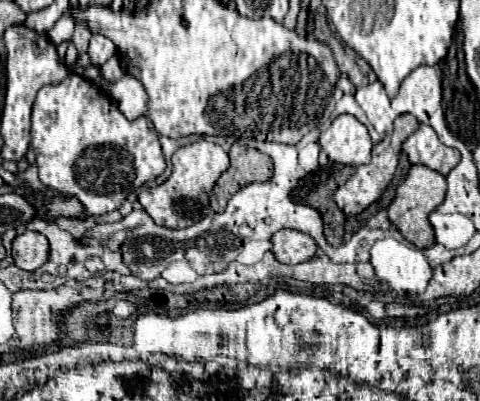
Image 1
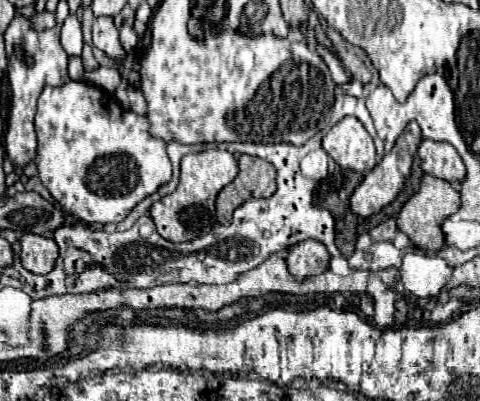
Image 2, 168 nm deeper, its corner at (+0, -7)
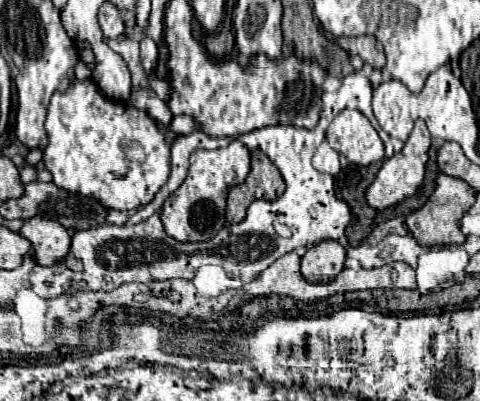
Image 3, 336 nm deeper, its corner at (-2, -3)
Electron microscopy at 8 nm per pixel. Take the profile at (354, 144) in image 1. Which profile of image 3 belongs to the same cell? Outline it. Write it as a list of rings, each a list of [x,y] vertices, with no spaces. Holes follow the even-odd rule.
[[[358,110],[340,112],[326,130],[326,142],[356,166],[368,166],[384,158],[384,144],[378,132]]]

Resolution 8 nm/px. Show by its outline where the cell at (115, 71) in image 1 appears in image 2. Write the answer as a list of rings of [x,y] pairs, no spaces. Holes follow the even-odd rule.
[[[98,66],[98,68],[90,70],[90,72],[86,72],[84,78],[88,78],[94,86],[102,88],[108,94],[112,94],[120,84],[120,72],[112,70],[112,68],[104,68],[104,66]]]

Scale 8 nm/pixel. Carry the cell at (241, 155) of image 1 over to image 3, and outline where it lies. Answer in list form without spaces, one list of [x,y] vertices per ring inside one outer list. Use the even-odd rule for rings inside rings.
[[[254,150],[252,162],[250,162],[250,174],[242,184],[234,186],[228,192],[226,220],[230,224],[242,222],[250,202],[258,198],[276,200],[282,192],[284,192],[284,180],[280,170],[270,162],[270,158],[264,152]]]

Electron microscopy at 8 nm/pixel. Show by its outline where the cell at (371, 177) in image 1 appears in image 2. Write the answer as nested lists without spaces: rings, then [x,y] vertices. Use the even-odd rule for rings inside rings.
[[[410,122],[404,130],[404,134],[396,140],[394,148],[374,166],[372,172],[366,174],[364,182],[354,190],[354,194],[350,196],[350,208],[354,214],[362,216],[362,218],[368,218],[372,214],[378,214],[384,206],[388,206],[390,202],[394,202],[394,198],[400,194],[400,190],[404,188],[406,184],[406,178],[410,176],[410,168],[412,168],[412,162],[414,162],[414,154],[418,150],[422,142],[422,132],[420,132],[420,126],[416,122]]]

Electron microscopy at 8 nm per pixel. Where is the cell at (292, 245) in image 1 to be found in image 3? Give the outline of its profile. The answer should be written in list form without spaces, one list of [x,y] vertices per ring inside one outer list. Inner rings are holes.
[[[322,240],[306,250],[302,256],[302,276],[308,282],[328,282],[344,268],[346,252],[334,240]]]

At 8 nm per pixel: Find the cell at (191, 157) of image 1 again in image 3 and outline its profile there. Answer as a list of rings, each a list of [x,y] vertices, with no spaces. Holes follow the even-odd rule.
[[[232,140],[226,148],[196,150],[190,156],[190,170],[184,184],[166,198],[162,206],[162,224],[168,236],[180,242],[202,242],[216,236],[224,226],[226,196],[230,186],[244,182],[250,172],[250,152],[238,140]]]

